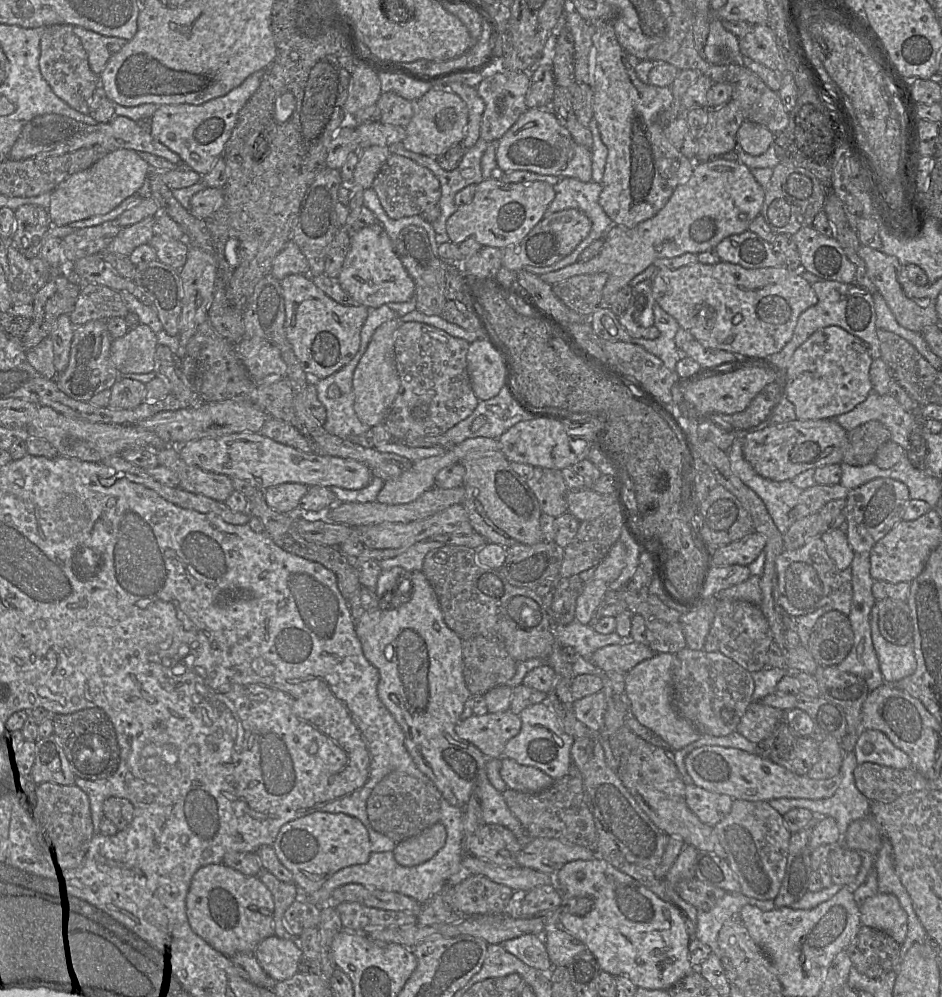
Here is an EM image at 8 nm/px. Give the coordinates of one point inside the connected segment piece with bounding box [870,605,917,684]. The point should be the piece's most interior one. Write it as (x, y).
(896, 662)

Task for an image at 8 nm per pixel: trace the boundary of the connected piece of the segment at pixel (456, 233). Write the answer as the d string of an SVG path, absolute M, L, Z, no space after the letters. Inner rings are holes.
M494 175L477 184L472 201L457 207L448 218L448 237L453 243L473 238L482 246L499 249L518 244L544 217L554 197L554 188L547 182L505 183Z

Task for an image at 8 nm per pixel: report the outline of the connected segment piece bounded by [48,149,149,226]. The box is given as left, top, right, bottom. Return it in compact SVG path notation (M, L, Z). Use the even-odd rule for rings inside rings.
M117 149L108 152L91 167L69 176L50 192L48 215L52 224L65 226L110 212L142 187L148 172L149 164L137 151Z

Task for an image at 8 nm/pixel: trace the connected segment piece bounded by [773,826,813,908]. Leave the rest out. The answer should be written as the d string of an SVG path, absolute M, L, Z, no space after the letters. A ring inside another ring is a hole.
M811 828L791 834L784 878L776 898L775 908L790 908L808 892L809 877L812 873L810 865L809 839Z

